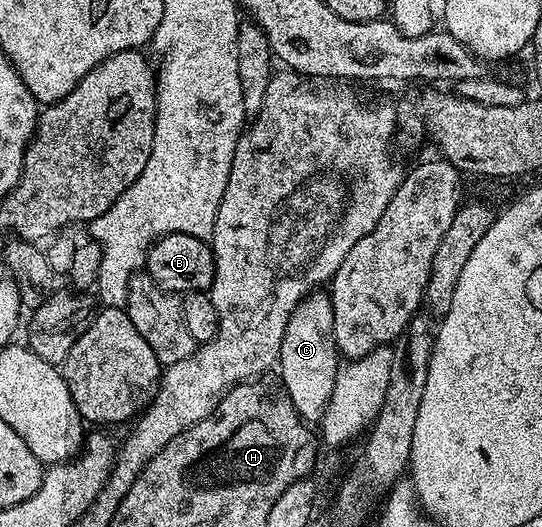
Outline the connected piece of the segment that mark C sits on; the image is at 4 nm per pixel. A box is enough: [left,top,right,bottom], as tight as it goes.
[278,291,342,423]

